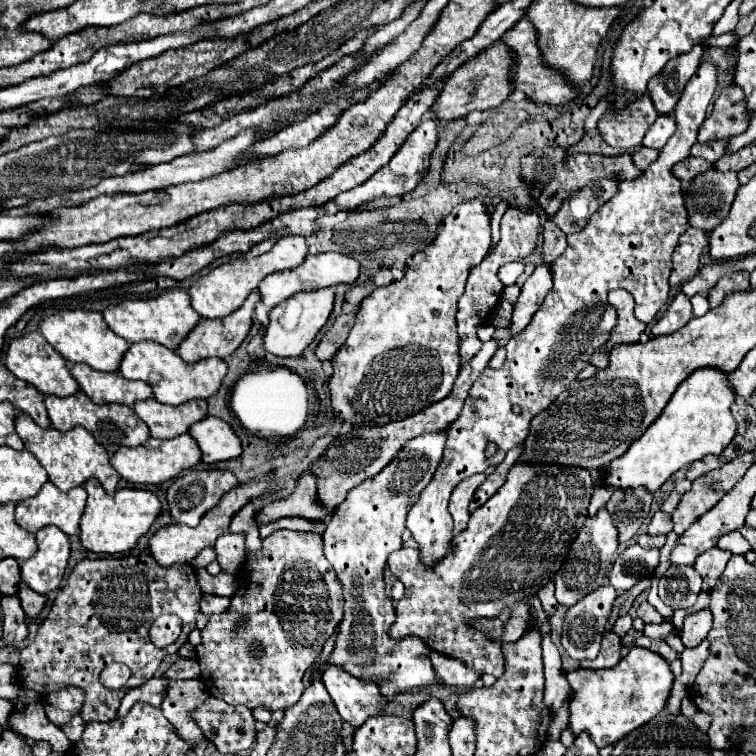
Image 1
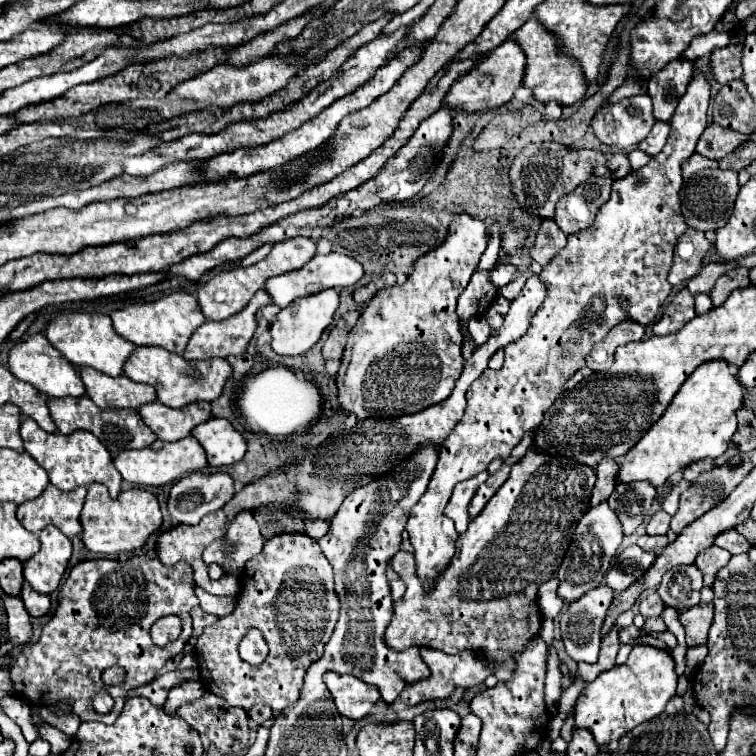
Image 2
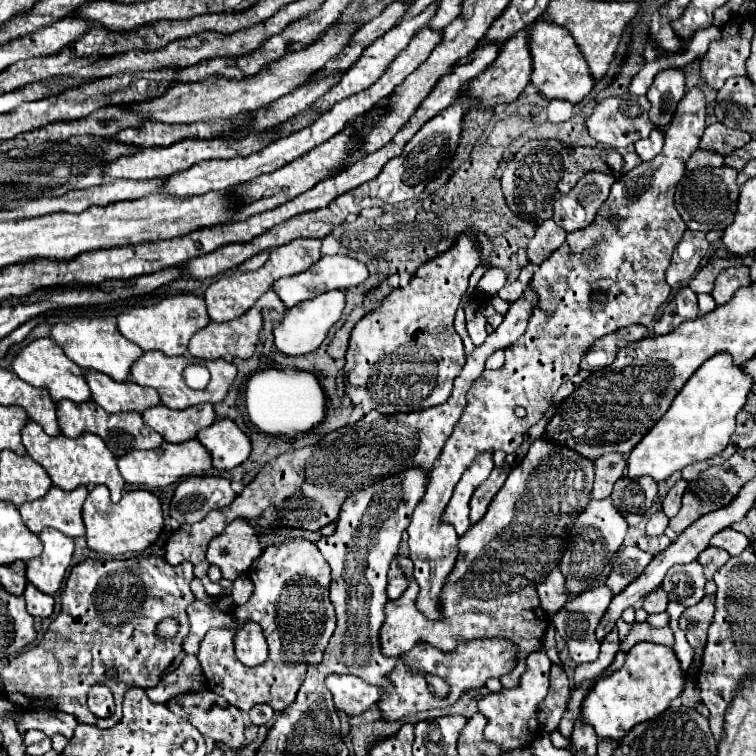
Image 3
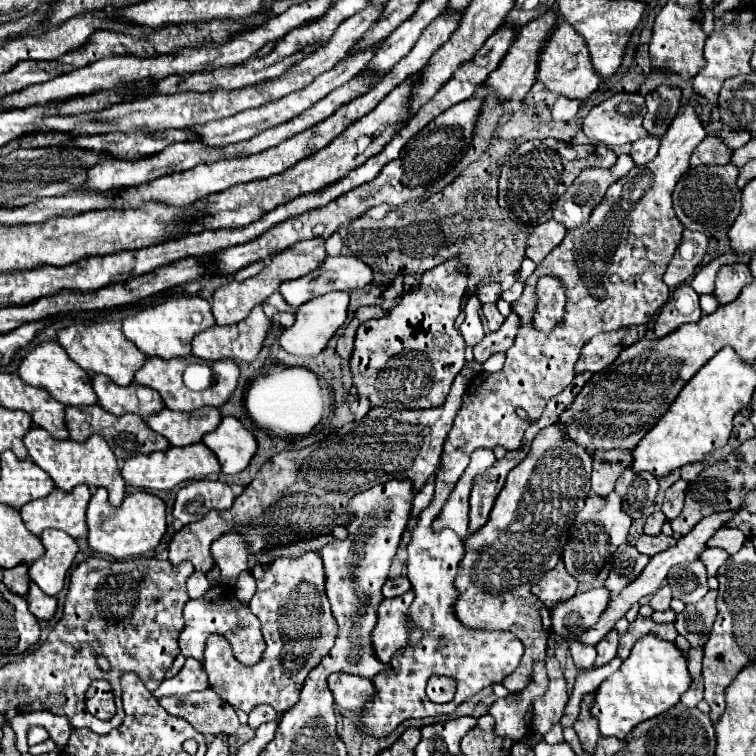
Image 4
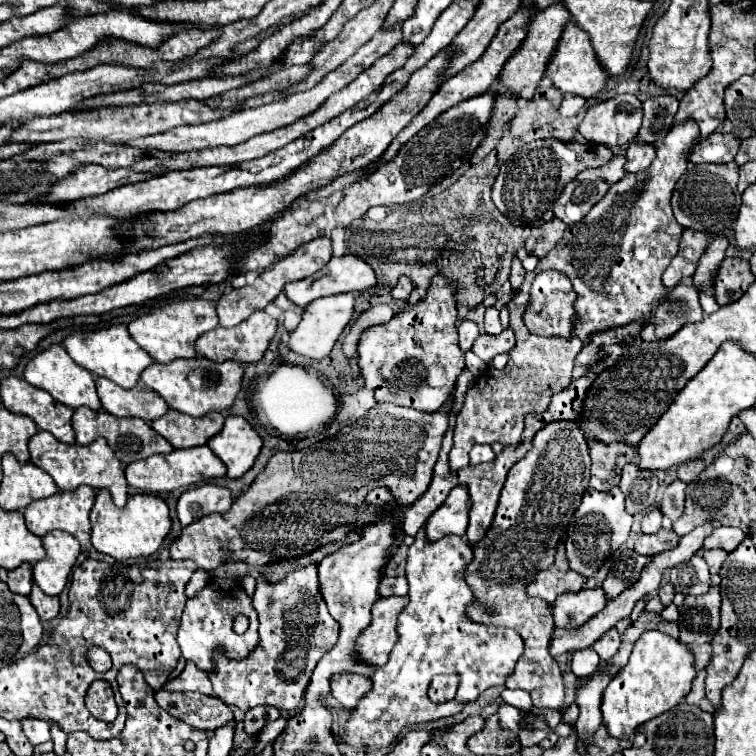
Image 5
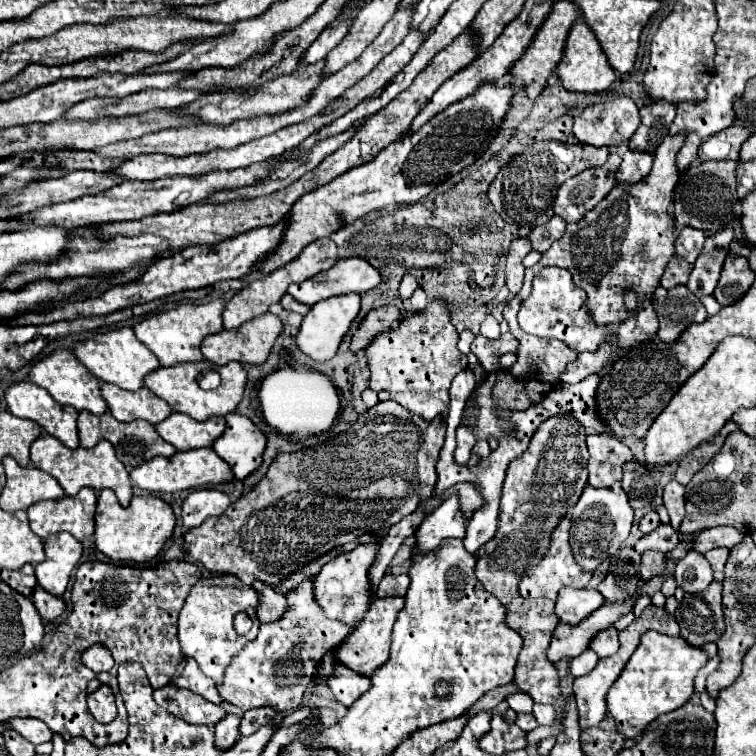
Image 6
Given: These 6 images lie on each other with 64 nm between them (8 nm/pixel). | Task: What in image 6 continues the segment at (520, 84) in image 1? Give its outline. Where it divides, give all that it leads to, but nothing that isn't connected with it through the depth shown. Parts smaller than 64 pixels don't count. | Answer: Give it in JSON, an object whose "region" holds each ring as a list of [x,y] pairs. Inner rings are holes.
{"region":[[[578,20],[568,36],[568,44],[564,48],[564,60],[558,64],[556,68],[558,78],[562,80],[564,88],[570,92],[584,92],[584,94],[592,94],[592,92],[602,92],[608,90],[610,84],[616,80],[616,70],[610,66],[596,34],[592,32],[592,28]]]}

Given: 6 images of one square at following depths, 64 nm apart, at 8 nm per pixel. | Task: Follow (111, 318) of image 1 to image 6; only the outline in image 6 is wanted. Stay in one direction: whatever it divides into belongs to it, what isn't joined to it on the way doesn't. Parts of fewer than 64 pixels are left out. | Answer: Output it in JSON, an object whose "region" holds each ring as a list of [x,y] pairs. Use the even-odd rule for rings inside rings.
{"region":[[[226,292],[222,298],[212,300],[208,304],[182,304],[174,310],[148,316],[134,326],[136,338],[142,344],[146,344],[156,354],[160,364],[166,366],[166,368],[174,366],[174,364],[180,364],[180,362],[200,362],[204,358],[202,352],[200,352],[202,340],[210,334],[216,334],[216,332],[224,330],[222,312],[224,312],[224,306],[230,302],[232,294],[234,292]]]}

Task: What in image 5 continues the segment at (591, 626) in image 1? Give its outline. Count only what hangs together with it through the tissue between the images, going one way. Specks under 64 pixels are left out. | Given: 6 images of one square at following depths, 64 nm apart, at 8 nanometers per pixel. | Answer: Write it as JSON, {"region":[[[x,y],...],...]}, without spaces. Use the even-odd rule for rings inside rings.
{"region":[[[602,588],[560,594],[556,598],[556,606],[552,604],[556,628],[580,628],[580,624],[588,622],[596,612],[600,612],[606,602],[608,598],[604,596]],[[586,648],[584,652],[572,654],[572,672],[576,676],[590,676],[600,666],[600,658],[592,648]]]}

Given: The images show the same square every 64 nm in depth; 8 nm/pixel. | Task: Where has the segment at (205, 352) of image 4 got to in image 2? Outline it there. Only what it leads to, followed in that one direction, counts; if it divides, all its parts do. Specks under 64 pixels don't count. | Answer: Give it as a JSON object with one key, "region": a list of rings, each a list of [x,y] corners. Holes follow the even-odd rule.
{"region":[[[260,290],[248,304],[248,308],[244,308],[244,312],[238,312],[236,316],[230,316],[228,320],[224,322],[204,322],[190,338],[188,342],[188,348],[184,350],[184,358],[186,360],[202,360],[202,358],[228,358],[228,356],[240,356],[246,352],[252,336],[254,336],[254,330],[258,326],[258,320],[256,320],[256,312],[262,308],[262,306],[268,306],[268,304],[274,304],[270,294],[266,290]]]}

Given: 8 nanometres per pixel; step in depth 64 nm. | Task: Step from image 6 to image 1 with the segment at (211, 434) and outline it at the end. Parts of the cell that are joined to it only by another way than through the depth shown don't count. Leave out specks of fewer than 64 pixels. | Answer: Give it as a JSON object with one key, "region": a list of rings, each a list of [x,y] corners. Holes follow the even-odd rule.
{"region":[[[154,398],[136,402],[134,412],[148,424],[150,434],[160,440],[170,440],[180,434],[186,434],[192,424],[206,418],[206,402],[190,400],[182,406],[168,406]]]}

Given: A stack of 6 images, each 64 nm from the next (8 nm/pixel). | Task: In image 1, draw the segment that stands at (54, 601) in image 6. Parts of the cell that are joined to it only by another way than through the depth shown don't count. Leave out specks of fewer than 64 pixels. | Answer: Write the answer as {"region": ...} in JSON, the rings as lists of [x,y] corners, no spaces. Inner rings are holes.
{"region":[[[20,582],[20,586],[18,586],[18,596],[20,596],[20,602],[22,602],[24,612],[26,612],[30,618],[38,616],[40,610],[44,608],[44,604],[46,604],[46,596],[34,592],[32,588],[28,588],[28,586],[22,584],[22,582]]]}

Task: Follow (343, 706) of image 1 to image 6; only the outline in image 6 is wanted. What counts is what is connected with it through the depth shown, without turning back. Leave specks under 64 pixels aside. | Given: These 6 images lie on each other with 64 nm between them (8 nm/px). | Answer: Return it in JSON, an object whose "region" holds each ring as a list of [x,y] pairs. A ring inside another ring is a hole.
{"region":[[[334,668],[326,684],[338,702],[342,702],[344,706],[352,706],[352,702],[356,702],[370,688],[372,682],[370,678],[356,676],[354,672],[344,672],[344,668]]]}

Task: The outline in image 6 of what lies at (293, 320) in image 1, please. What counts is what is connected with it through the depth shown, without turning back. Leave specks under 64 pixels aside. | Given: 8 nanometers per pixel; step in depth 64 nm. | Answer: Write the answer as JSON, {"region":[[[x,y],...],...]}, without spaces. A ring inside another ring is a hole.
{"region":[[[348,294],[348,296],[320,300],[320,304],[314,304],[310,308],[310,312],[304,316],[302,326],[300,326],[300,334],[296,336],[296,344],[312,360],[324,362],[324,360],[334,358],[336,352],[338,352],[338,346],[340,346],[342,338],[350,330],[350,326],[356,320],[358,312],[360,312],[360,294]]]}

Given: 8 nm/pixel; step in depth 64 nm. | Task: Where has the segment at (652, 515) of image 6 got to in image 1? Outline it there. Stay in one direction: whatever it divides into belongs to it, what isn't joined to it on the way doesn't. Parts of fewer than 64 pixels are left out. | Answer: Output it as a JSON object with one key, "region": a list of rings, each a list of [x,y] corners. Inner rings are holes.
{"region":[[[658,510],[652,518],[652,522],[648,524],[648,534],[658,536],[658,534],[668,534],[672,530],[672,516],[664,514],[662,510]]]}

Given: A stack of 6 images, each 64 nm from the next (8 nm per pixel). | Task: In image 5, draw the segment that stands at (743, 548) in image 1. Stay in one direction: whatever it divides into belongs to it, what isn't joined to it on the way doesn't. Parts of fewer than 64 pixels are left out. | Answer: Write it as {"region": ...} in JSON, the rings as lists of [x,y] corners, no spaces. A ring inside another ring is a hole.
{"region":[[[716,526],[712,530],[712,534],[704,540],[702,550],[710,550],[710,548],[722,548],[726,552],[732,552],[732,548],[736,548],[736,544],[740,544],[740,540],[744,540],[744,532],[740,528],[726,528],[726,526]]]}

